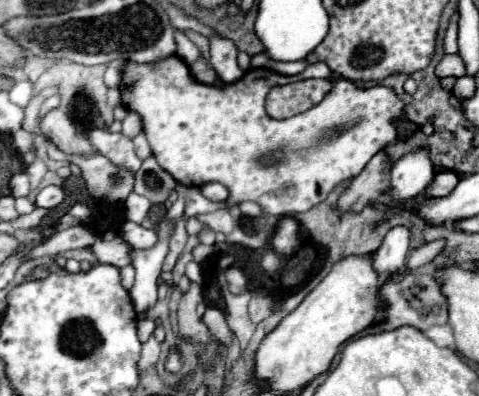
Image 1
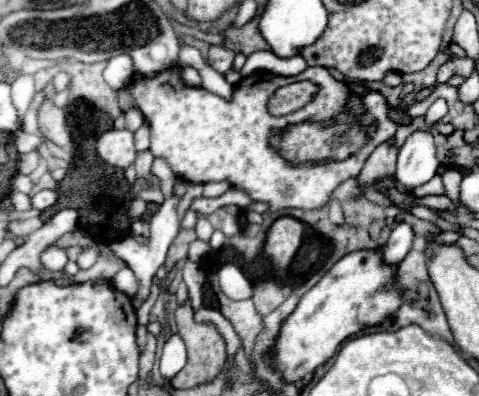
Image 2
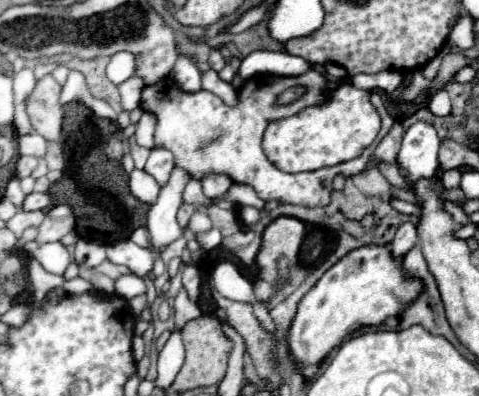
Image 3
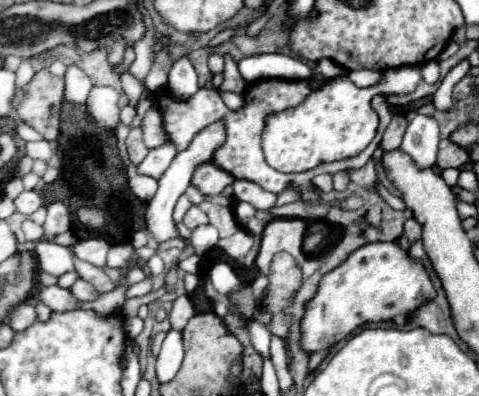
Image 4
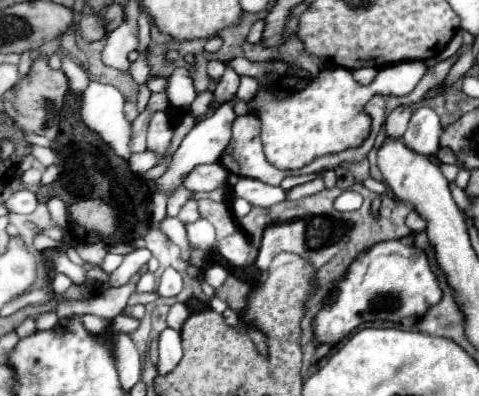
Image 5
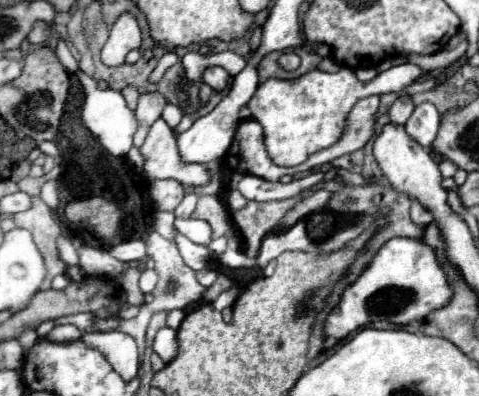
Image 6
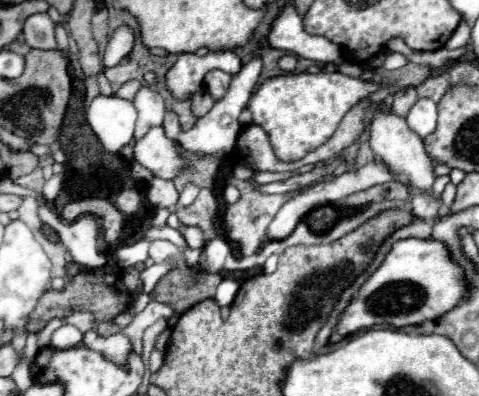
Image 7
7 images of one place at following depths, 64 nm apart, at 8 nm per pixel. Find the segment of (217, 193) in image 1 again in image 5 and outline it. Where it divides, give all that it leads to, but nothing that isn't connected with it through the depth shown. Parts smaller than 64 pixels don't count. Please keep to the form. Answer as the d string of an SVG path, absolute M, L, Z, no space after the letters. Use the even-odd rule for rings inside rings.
M218 162L202 164L202 166L196 166L188 174L184 186L192 192L212 192L212 190L224 186L228 182L228 176L230 176L230 172Z

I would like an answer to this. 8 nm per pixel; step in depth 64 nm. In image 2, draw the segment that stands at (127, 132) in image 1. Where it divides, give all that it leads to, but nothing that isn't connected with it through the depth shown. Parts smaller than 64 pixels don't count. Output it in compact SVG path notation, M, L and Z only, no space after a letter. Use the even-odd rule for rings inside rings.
M130 108L128 112L124 112L124 116L126 116L126 130L130 132L136 132L144 124L144 116L140 114L138 108Z

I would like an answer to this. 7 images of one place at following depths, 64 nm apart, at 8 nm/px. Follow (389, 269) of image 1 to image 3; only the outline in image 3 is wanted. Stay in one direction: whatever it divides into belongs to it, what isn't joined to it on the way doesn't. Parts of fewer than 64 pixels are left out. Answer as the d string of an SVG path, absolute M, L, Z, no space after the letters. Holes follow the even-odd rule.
M404 222L404 224L396 230L392 242L388 244L388 250L390 250L390 254L392 254L394 260L402 260L402 258L406 256L406 252L408 252L414 244L416 244L416 226L414 226L412 222Z

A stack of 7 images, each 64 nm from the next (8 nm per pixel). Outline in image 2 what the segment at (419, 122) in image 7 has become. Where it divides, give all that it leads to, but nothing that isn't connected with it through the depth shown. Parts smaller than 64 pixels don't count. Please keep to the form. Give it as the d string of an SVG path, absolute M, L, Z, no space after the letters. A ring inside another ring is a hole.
M414 132L398 152L396 164L396 182L414 190L420 184L426 184L438 172L436 146L430 132Z

